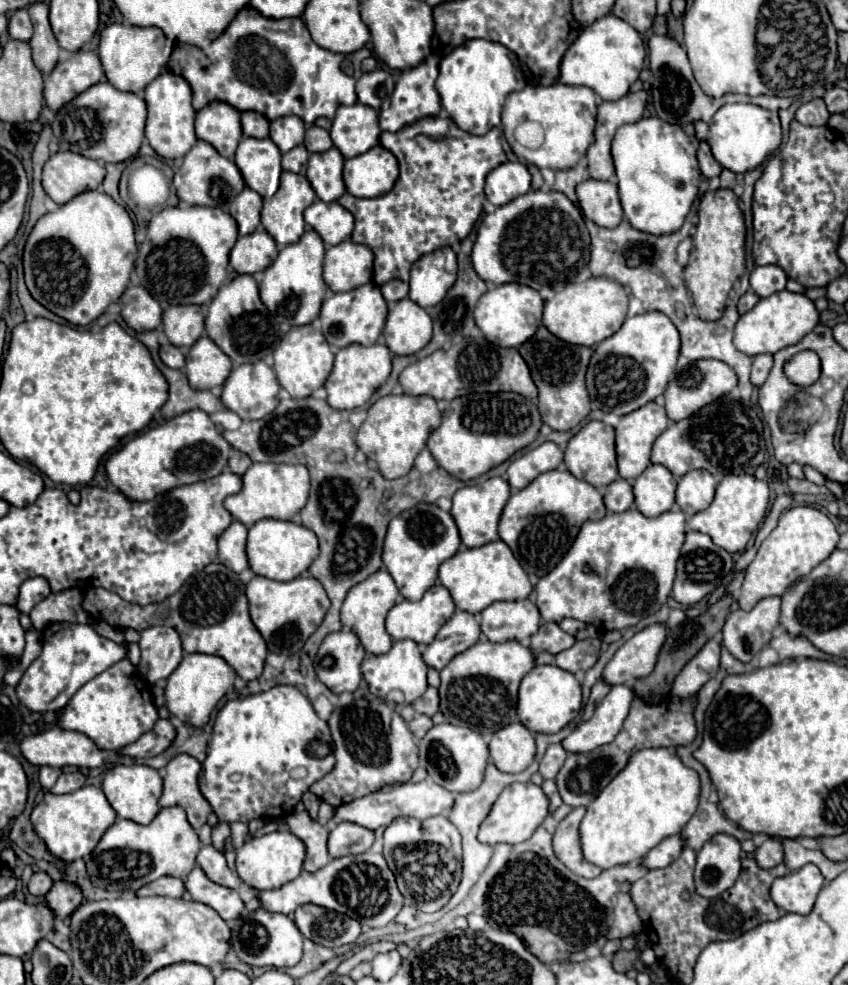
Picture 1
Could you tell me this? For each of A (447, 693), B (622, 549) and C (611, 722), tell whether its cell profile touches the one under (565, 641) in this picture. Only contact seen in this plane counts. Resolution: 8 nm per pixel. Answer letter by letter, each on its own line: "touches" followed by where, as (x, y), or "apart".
A: touches (531, 648)
B: touches (550, 622)
C: apart

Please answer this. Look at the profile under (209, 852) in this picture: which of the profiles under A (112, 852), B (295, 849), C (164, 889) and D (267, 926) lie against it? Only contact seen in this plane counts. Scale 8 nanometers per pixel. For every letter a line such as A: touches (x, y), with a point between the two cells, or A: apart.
A: touches (197, 854)
B: touches (238, 876)
C: apart
D: apart

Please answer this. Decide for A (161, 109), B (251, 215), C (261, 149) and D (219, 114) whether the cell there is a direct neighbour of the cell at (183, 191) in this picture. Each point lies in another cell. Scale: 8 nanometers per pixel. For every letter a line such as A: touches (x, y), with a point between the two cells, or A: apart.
A: touches (189, 150)
B: touches (235, 196)
C: touches (239, 171)
D: touches (215, 149)

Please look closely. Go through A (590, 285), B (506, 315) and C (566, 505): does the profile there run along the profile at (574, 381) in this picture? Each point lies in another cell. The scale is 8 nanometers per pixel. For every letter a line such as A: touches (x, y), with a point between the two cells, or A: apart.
A: touches (563, 339)
B: touches (530, 337)
C: apart

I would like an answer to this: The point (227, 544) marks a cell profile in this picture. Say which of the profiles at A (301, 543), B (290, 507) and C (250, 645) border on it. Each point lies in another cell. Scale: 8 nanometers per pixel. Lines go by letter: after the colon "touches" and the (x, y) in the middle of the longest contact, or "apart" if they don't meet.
A: touches (245, 549)
B: touches (241, 522)
C: touches (226, 567)

